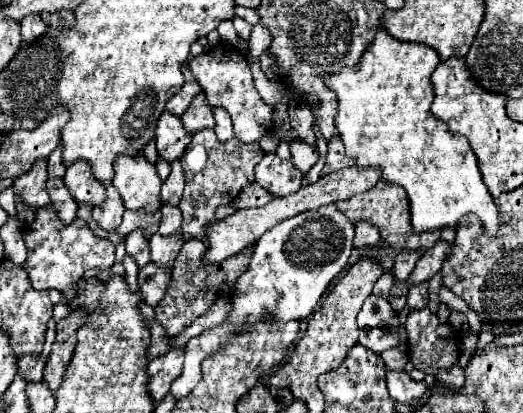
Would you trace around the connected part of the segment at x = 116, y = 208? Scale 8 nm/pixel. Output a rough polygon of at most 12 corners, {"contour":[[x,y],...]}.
{"contour":[[110,182],[108,198],[92,208],[96,224],[114,232],[120,226],[124,204]]}

